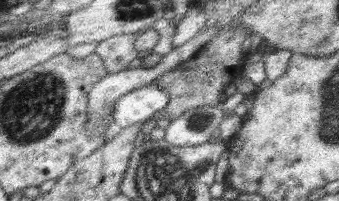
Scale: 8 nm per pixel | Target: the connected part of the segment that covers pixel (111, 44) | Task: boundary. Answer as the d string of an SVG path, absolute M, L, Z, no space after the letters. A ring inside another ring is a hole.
M122 34L99 42L95 53L101 57L107 74L117 73L127 69L133 59L138 57L135 50L135 39L138 34Z

